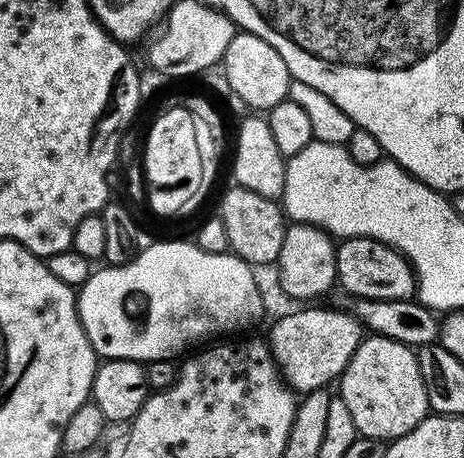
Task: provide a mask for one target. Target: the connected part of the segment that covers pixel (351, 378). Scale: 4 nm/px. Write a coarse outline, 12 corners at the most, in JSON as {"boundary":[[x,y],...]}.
{"boundary":[[370,334],[336,388],[359,436],[430,412],[417,351]]}

